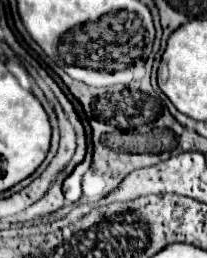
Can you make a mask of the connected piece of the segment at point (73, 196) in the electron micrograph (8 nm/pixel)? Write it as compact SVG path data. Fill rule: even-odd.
M82 160L82 162L72 170L72 174L62 182L62 194L64 194L64 198L66 198L68 202L78 202L78 200L80 200L80 196L82 196L82 188L80 188L80 184L82 184L82 174L88 172L88 170L90 170L90 164L86 164L86 160Z

